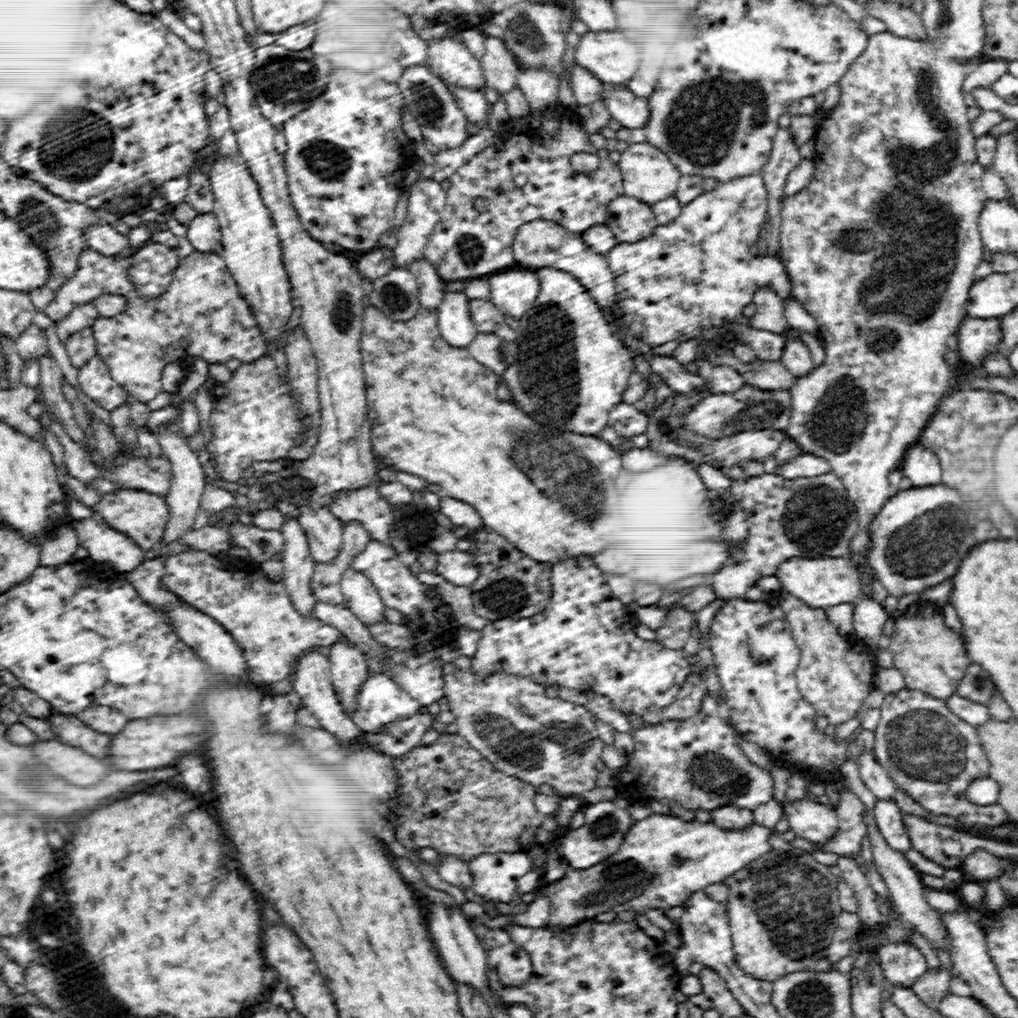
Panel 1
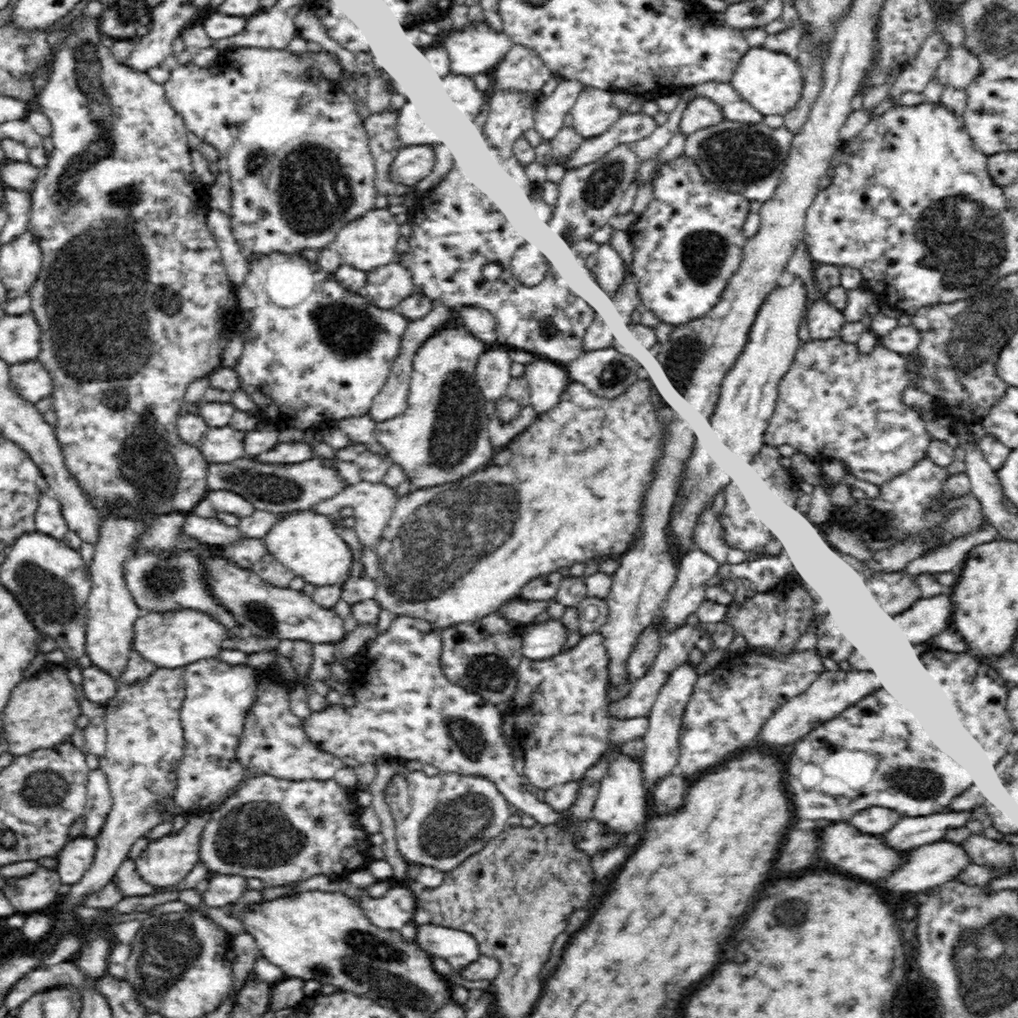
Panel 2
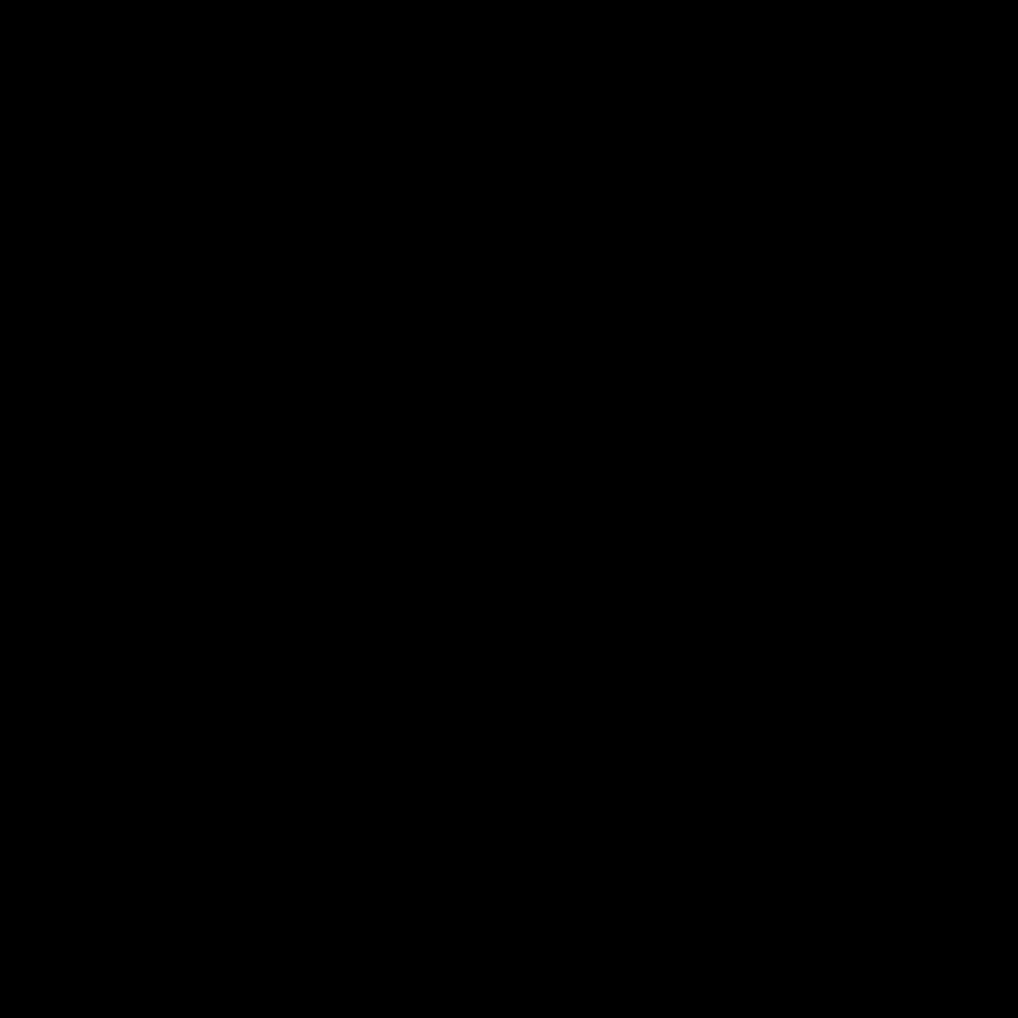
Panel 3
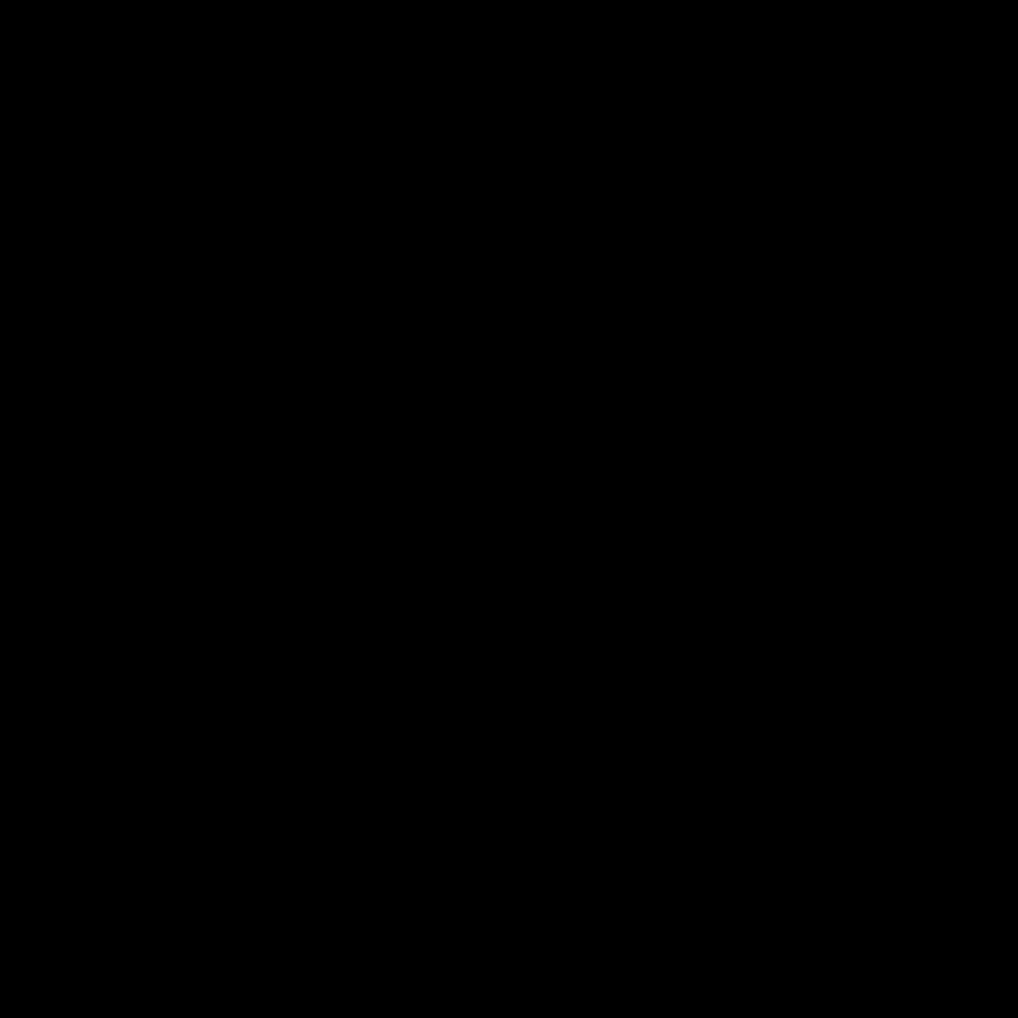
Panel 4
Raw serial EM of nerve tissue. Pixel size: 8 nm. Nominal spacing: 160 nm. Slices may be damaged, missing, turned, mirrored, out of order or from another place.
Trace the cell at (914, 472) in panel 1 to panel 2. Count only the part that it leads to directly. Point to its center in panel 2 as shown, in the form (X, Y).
(49, 521)

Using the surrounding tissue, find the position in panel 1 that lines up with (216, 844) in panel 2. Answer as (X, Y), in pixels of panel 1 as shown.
(754, 792)

